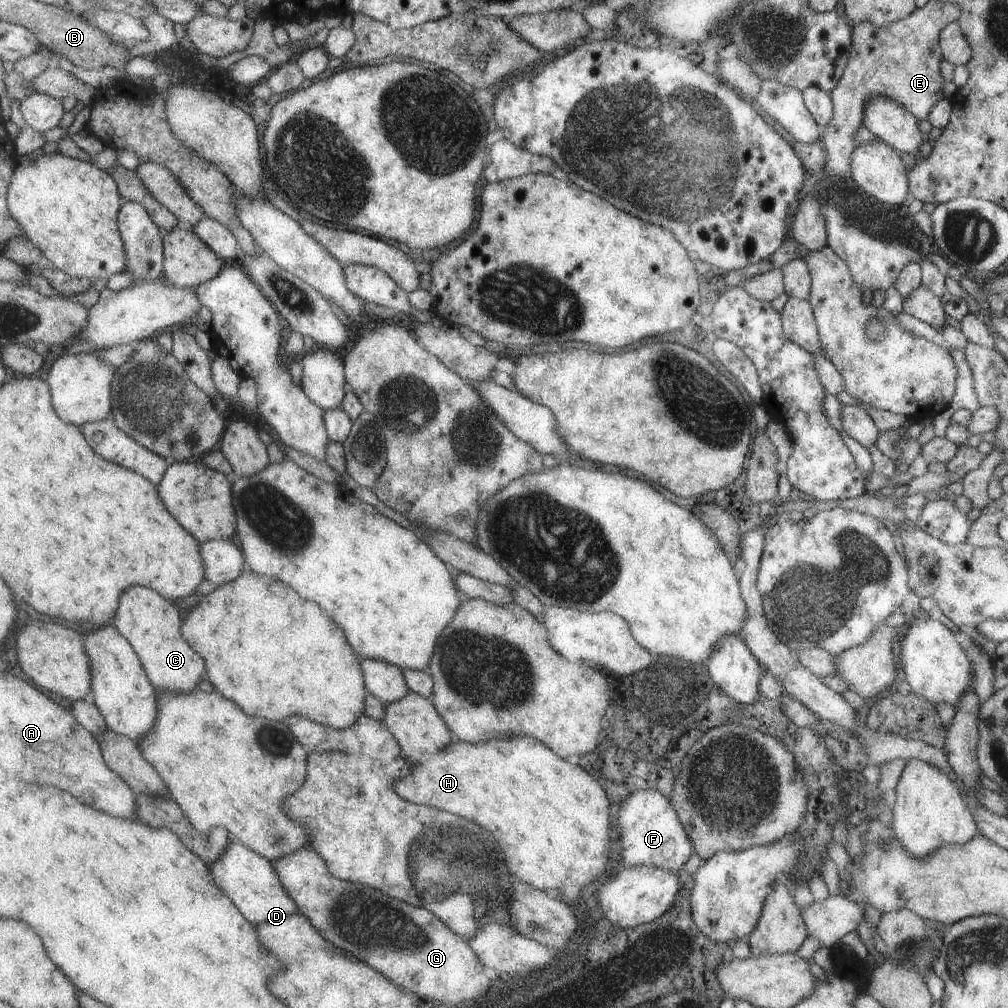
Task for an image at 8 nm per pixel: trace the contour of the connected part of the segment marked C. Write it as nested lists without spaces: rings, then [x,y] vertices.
[[[139,584],[129,586],[125,596],[121,596],[121,608],[117,608],[117,616],[112,623],[136,649],[149,678],[158,690],[193,692],[201,684],[203,676],[207,676],[205,659],[183,636],[183,620],[179,608],[163,598],[157,590]]]

